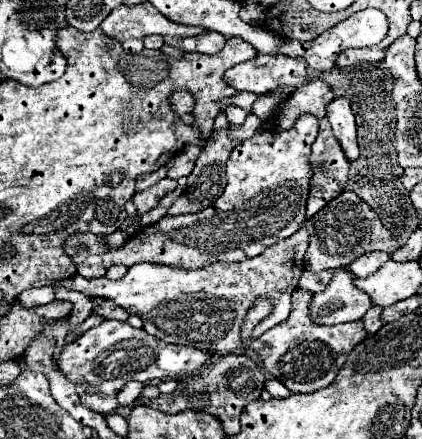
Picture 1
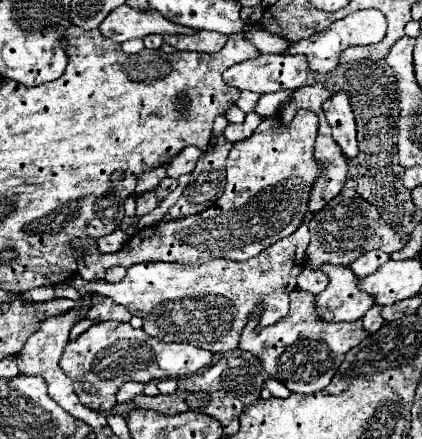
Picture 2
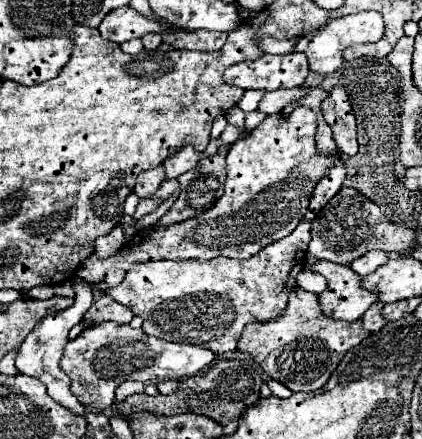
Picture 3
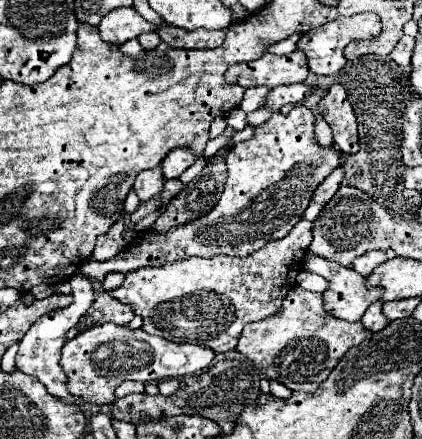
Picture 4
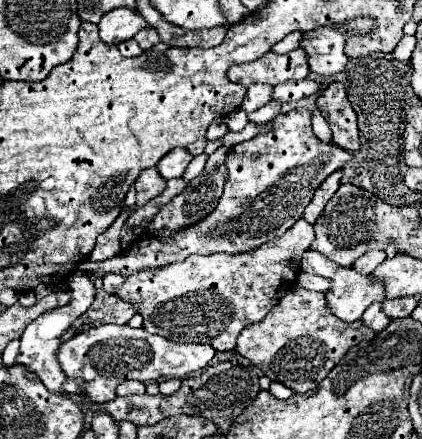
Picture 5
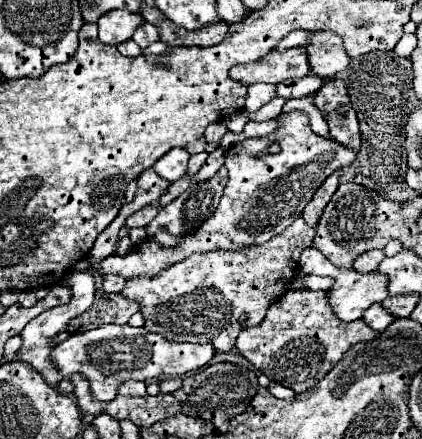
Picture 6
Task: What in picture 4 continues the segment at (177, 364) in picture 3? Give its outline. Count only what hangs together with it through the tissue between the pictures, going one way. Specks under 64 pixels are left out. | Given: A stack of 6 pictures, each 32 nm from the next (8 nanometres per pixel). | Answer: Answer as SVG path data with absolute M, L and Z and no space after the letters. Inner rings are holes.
M102 324L80 332L76 338L66 340L62 346L60 366L68 376L66 388L72 396L84 398L90 404L110 404L114 390L124 380L154 382L162 378L184 378L210 366L214 350L200 344L176 344L160 336L146 334L142 328L132 330L118 324Z

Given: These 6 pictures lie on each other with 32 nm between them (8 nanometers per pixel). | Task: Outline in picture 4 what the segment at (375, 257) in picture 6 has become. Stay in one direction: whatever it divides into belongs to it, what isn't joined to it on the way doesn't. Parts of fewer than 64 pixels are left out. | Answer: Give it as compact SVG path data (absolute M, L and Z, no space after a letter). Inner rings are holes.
M372 250L372 252L366 252L364 256L356 258L354 264L352 264L352 268L354 268L358 274L362 274L362 276L370 276L372 270L374 270L376 266L380 266L384 260L386 260L386 252L382 252L382 250Z

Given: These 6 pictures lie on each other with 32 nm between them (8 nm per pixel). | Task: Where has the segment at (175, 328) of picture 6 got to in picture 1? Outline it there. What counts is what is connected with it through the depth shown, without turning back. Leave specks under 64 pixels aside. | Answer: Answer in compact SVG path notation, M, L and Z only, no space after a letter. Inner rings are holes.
M302 226L298 232L294 232L290 238L284 238L276 242L272 248L266 248L260 256L248 258L244 262L214 262L198 270L186 270L180 266L164 266L164 264L134 264L128 268L126 276L112 282L108 278L96 278L96 280L86 280L82 276L72 276L68 280L56 282L56 286L64 286L70 290L78 290L90 298L110 298L114 304L126 308L130 314L136 316L148 316L142 318L146 332L164 340L164 342L174 342L174 344L192 344L194 348L208 350L210 354L230 354L242 346L240 342L240 328L242 322L248 314L248 310L256 304L258 298L270 298L272 302L272 312L262 320L260 330L268 330L274 324L282 322L290 314L290 294L296 290L296 280L300 278L304 270L304 252L308 248L308 232Z

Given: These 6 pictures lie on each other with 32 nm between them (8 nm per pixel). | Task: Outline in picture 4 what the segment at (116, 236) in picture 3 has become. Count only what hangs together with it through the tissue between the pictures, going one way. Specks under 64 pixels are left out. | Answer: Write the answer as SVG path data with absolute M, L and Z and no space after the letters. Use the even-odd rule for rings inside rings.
M124 214L120 216L120 220L116 220L116 224L104 236L96 238L96 248L92 252L92 260L110 260L124 248L124 240L120 240L122 228L124 228Z

